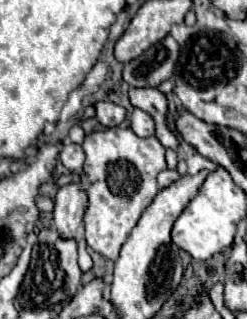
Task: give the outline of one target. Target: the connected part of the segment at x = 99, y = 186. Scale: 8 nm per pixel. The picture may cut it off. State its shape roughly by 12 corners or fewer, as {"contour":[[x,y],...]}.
{"contour":[[115,126],[87,134],[87,246],[117,260],[157,194],[165,148]]}

